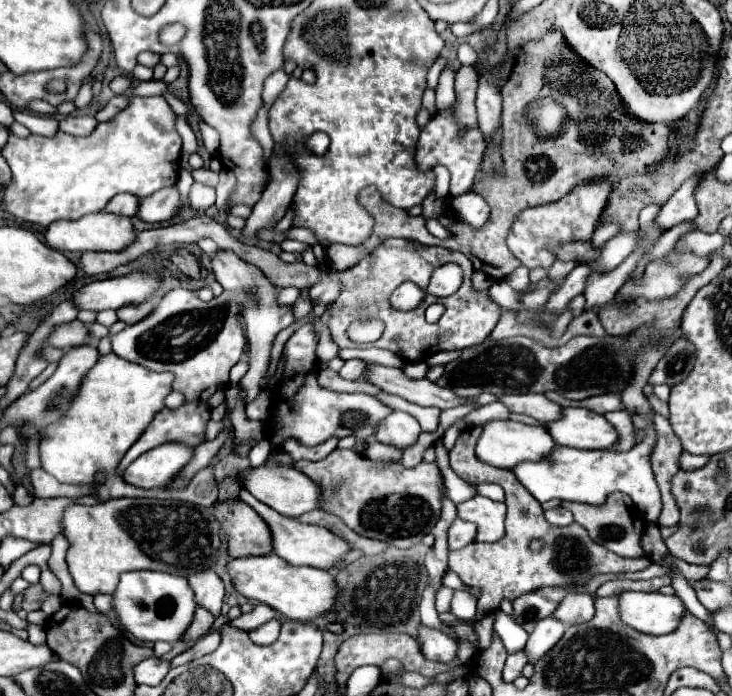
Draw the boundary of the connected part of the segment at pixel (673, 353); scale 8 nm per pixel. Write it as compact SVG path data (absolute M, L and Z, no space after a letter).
M679 337L649 375L649 385L655 387L669 383L669 387L673 387L689 375L693 363L695 363L695 347Z

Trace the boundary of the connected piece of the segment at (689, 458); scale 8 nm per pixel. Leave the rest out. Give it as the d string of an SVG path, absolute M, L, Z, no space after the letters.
M683 451L683 455L681 455L681 469L683 471L695 471L695 469L701 469L707 461L709 461L709 457L705 457L705 455L691 455L691 453Z

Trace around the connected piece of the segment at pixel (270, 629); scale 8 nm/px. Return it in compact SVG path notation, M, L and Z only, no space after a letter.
M271 619L271 621L263 623L261 627L249 631L249 637L257 645L269 645L269 643L273 643L277 639L279 629L281 629L281 621L279 619Z

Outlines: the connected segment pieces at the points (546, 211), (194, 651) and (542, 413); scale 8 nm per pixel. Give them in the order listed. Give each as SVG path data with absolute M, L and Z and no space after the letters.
M589 181L581 187L577 187L575 191L571 191L567 197L563 197L557 203L549 203L549 205L539 205L539 207L529 207L525 209L517 221L513 223L511 231L509 231L509 249L511 253L527 267L527 269L535 269L535 267L543 267L549 269L551 263L555 261L553 253L547 251L547 245L551 243L565 243L565 241L587 241L601 217L603 207L607 205L607 193L609 193L609 185L601 183L601 181Z
M213 629L213 631L209 631L207 635L203 635L201 639L197 639L197 643L195 643L191 649L187 649L185 653L173 657L173 659L171 659L171 667L185 665L185 663L189 663L189 661L193 661L193 659L197 659L197 657L203 657L203 655L215 651L215 649L219 647L219 643L221 643L221 629Z
M527 393L527 395L497 395L497 399L513 413L529 415L541 423L561 417L561 407L549 401L545 395Z

